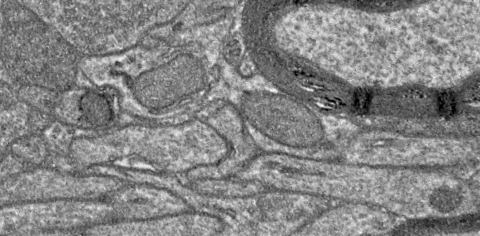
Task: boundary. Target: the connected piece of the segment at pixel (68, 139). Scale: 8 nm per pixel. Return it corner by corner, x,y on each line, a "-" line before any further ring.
52,119
41,135
47,144
49,153
55,155
69,155
69,146
73,140
83,137
96,137
108,132
97,132
93,129
84,129

